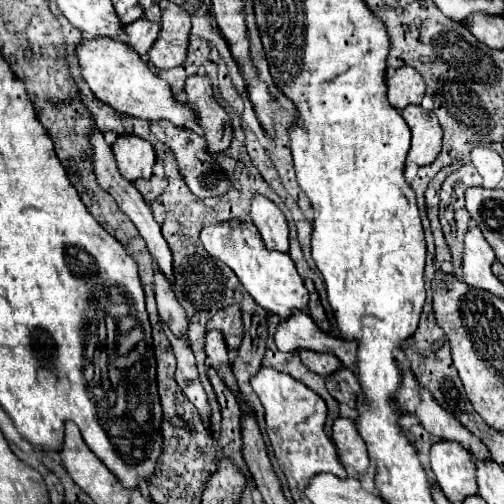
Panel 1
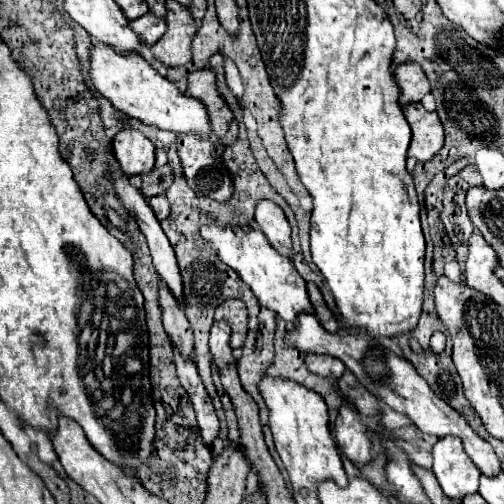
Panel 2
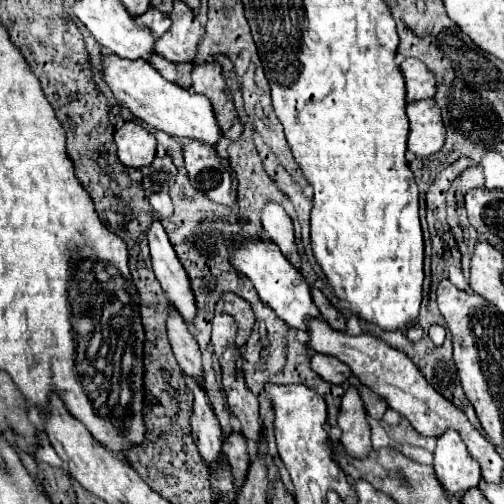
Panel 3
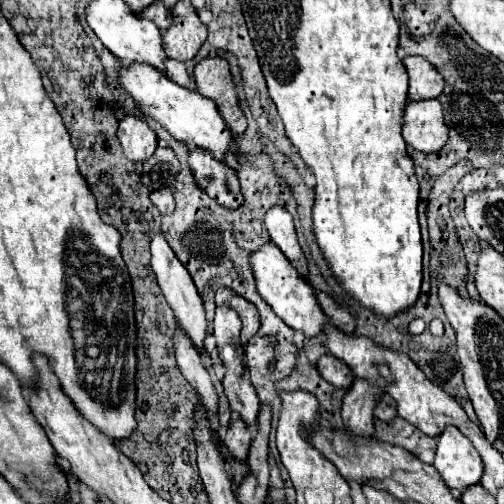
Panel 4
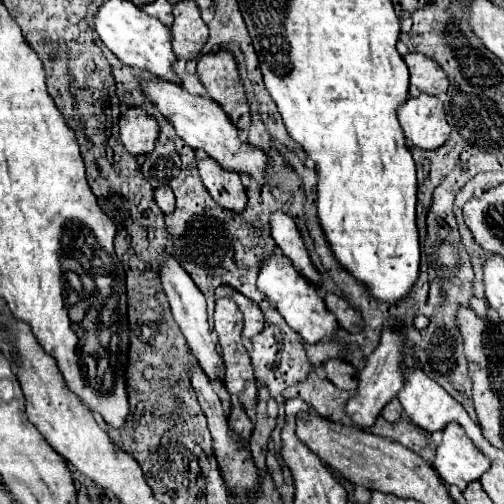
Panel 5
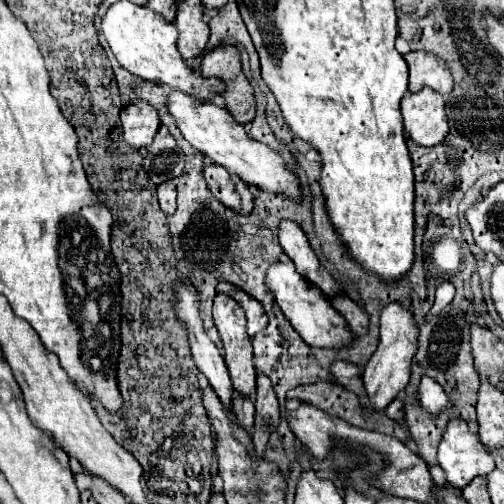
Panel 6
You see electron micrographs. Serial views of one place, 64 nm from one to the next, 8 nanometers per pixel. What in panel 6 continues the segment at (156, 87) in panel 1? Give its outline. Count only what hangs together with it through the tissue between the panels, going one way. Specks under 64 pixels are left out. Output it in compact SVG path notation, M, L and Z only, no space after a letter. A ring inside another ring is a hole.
M172 90L168 94L168 110L176 118L176 124L182 132L182 136L194 148L198 148L206 158L210 158L214 164L224 166L230 174L236 174L246 184L252 184L264 192L282 194L282 196L288 196L290 200L296 200L296 202L302 200L300 180L286 166L284 158L276 150L272 150L270 146L250 138L250 134L244 130L244 126L238 124L226 108L220 108L212 102L202 104L184 92Z

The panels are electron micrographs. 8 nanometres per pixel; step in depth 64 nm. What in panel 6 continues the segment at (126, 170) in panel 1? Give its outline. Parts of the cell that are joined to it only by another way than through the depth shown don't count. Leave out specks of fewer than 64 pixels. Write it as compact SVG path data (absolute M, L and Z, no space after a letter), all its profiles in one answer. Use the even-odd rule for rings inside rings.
M134 100L126 104L120 112L124 140L132 148L144 148L152 144L152 138L160 126L158 112L146 100Z

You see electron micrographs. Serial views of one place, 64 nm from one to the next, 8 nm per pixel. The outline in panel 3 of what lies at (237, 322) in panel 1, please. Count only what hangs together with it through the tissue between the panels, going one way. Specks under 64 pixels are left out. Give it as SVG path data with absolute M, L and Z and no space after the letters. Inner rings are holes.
M224 292L222 298L216 302L216 312L226 312L226 314L234 316L234 320L238 322L236 346L242 348L248 342L248 336L250 336L252 326L256 322L252 306L244 298L240 298L236 294L230 294L230 292Z

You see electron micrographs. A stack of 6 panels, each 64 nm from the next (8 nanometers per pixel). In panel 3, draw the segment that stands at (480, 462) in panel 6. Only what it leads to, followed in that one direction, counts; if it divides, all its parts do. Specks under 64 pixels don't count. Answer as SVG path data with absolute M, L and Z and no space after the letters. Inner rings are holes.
M456 430L444 432L434 450L434 470L440 484L450 492L466 492L480 482L480 464L468 454L462 436Z

